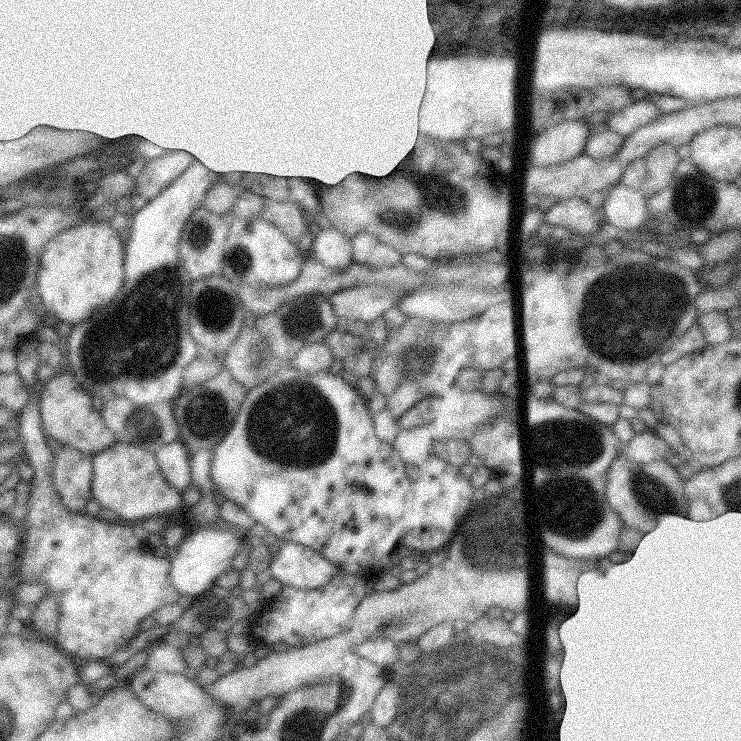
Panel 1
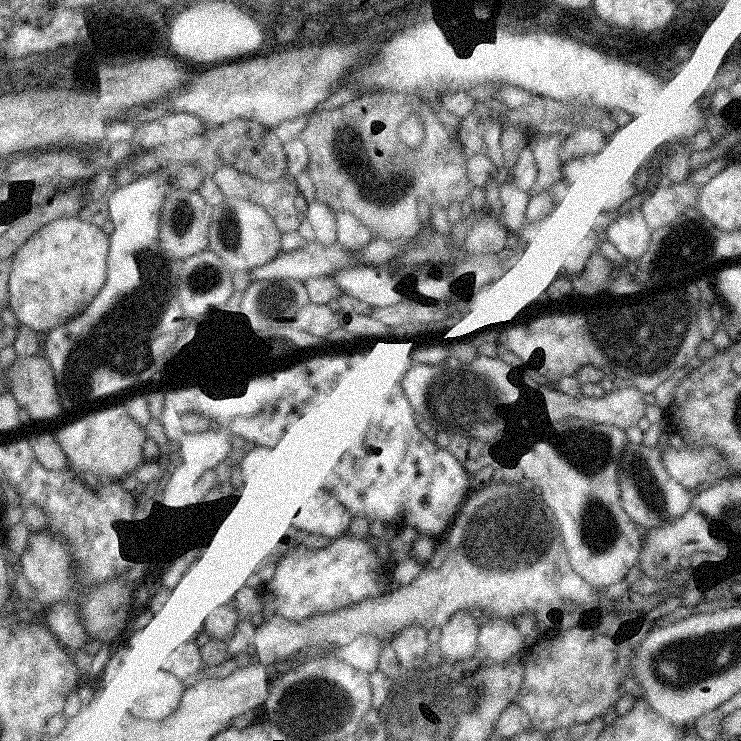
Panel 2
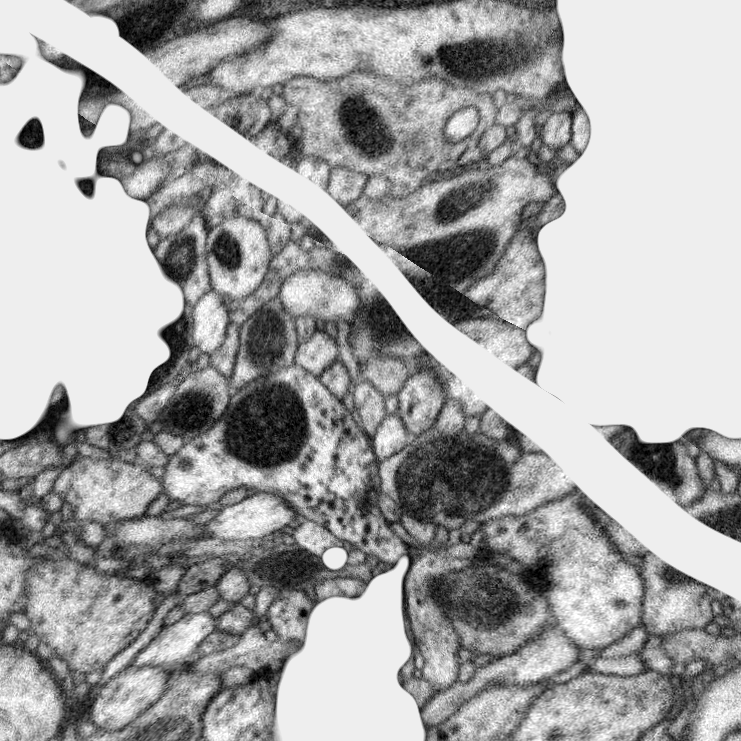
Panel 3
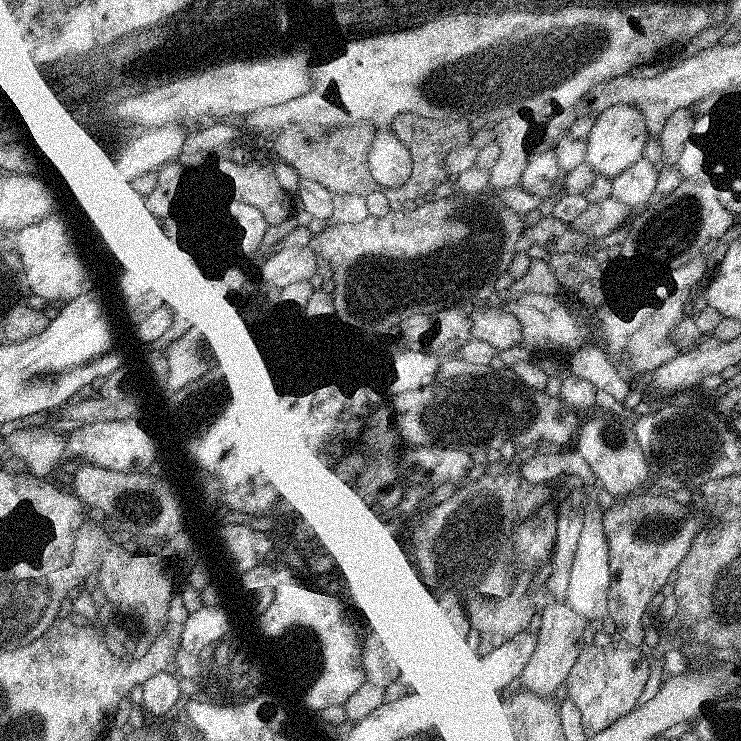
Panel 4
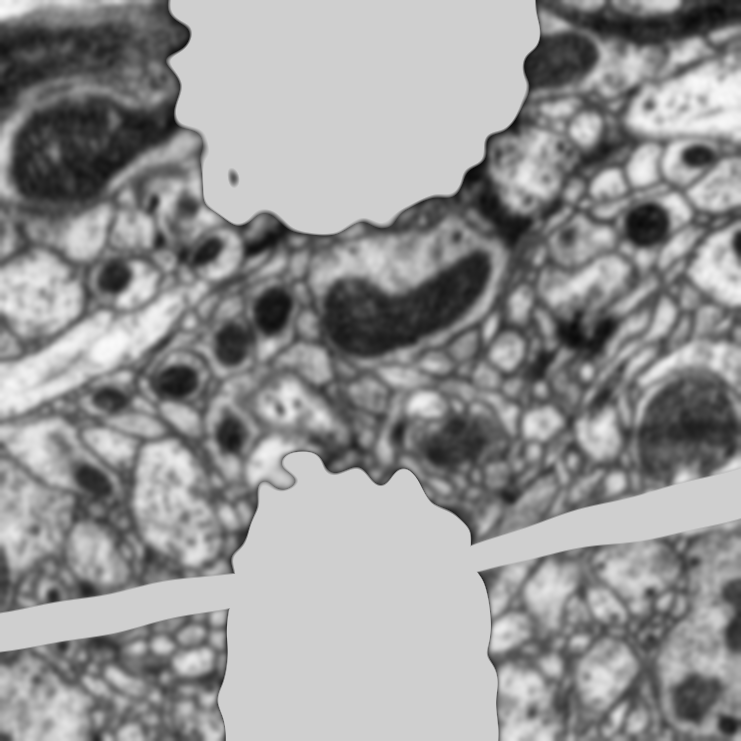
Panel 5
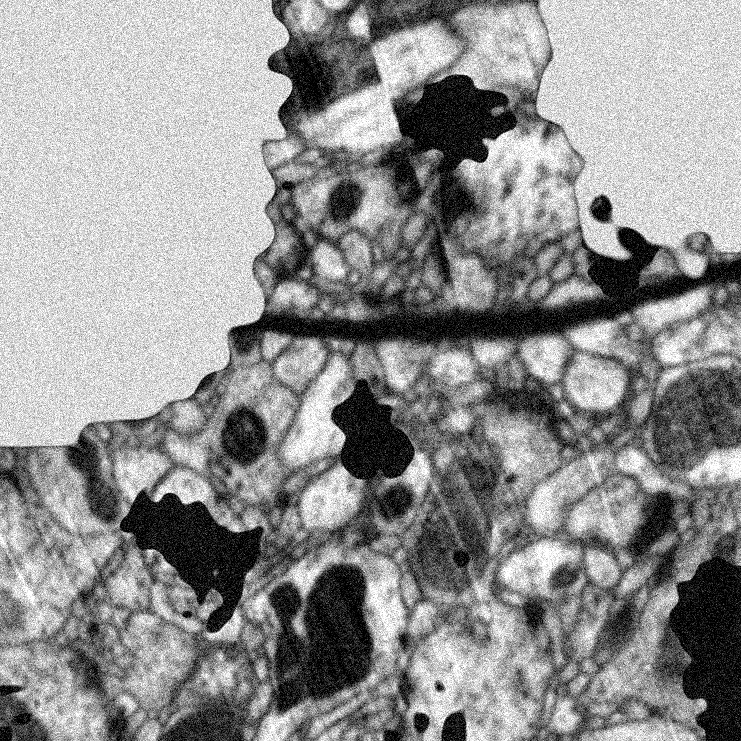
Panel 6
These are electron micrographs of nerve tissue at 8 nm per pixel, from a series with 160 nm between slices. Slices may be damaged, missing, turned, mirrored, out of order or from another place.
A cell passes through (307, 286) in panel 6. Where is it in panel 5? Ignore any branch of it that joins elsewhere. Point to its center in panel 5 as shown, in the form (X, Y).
(5, 390)

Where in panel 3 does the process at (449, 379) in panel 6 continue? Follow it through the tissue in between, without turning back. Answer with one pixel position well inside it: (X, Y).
(392, 434)

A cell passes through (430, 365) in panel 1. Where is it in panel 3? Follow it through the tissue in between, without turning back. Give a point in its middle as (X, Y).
(505, 348)

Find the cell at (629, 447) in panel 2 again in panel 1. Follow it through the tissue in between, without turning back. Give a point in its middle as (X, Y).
(648, 494)

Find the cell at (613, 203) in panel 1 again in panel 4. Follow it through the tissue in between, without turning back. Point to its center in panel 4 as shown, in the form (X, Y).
(636, 184)

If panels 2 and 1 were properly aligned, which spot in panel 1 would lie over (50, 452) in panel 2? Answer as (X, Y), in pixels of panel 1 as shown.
(78, 500)

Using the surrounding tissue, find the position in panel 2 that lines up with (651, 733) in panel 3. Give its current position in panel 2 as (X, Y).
(627, 695)

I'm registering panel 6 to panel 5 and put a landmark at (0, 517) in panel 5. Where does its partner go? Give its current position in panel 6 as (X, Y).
(31, 562)

